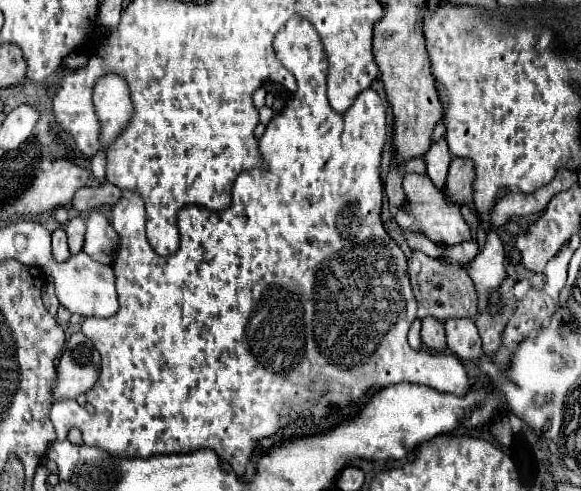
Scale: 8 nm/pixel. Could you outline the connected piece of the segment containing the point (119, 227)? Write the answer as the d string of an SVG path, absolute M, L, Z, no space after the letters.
M293 17L293 19L289 19L285 25L283 25L283 29L277 33L277 37L275 37L275 41L273 41L273 49L275 49L275 53L277 53L277 57L279 57L279 61L285 65L285 67L295 67L295 79L297 79L297 91L295 91L295 95L291 97L291 101L285 105L285 109L281 111L281 113L277 113L271 121L269 121L269 125L267 125L267 131L265 131L265 135L259 139L259 149L261 149L261 155L263 155L263 163L265 163L265 167L263 169L251 169L251 171L243 171L237 179L235 179L235 183L233 183L233 191L231 191L231 205L227 207L227 209L223 209L223 211L209 211L204 206L198 205L188 205L185 206L179 211L177 217L177 226L179 229L179 233L181 233L181 247L179 247L179 251L175 253L175 255L169 255L169 257L157 257L157 253L151 249L151 245L149 245L149 241L147 241L146 236L146 210L143 207L143 199L141 197L137 197L137 193L133 193L133 191L123 191L123 197L121 197L121 201L111 209L111 223L113 223L113 227L115 227L115 231L119 233L119 237L121 237L121 249L119 249L119 253L117 253L117 257L115 257L115 263L113 263L113 271L115 271L115 277L117 277L117 295L119 295L119 311L113 315L113 317L109 317L109 319L97 319L97 317L89 317L89 319L85 319L83 323L81 323L81 331L93 341L93 345L97 347L97 351L101 353L101 377L99 377L99 381L87 391L87 401L95 407L95 413L91 413L91 415L81 415L81 417L69 417L69 411L65 413L67 417L57 417L57 401L53 403L53 409L51 409L51 421L53 421L53 425L55 425L55 431L57 431L57 439L63 439L65 435L67 435L67 425L75 425L75 427L79 427L81 429L81 435L83 435L83 441L85 441L85 445L91 445L91 447L99 447L99 449L103 449L103 451L109 451L109 453L113 453L113 455L119 455L119 457L151 457L151 455L157 455L157 453L189 453L189 451L197 451L197 449L203 449L203 447L209 447L209 449L213 449L223 461L227 461L227 463L231 463L233 465L233 469L237 471L237 475L243 475L245 473L245 465L249 463L249 459L251 459L251 451L253 451L253 447L255 447L255 443L261 439L261 437L269 437L269 435L273 435L273 433L277 433L279 429L283 429L285 425L289 425L289 423L293 423L293 421L299 421L299 423L319 423L325 415L327 415L327 411L329 411L329 407L331 405L347 405L347 403L357 403L357 401L361 401L369 391L373 391L373 389L381 389L381 387L387 387L387 385L395 385L395 383L403 383L403 381L409 381L409 383L421 383L421 385L427 385L427 387L431 387L431 389L437 389L437 391L441 391L441 393L453 393L453 395L465 395L467 391L469 391L469 377L467 377L467 373L465 373L465 369L463 369L463 365L461 365L461 361L455 357L455 355L433 355L433 353L427 353L427 351L415 351L415 349L411 349L409 347L409 343L407 343L407 331L409 331L409 325L413 323L413 319L415 319L415 309L417 309L417 301L415 301L415 297L413 297L413 291L411 291L411 285L409 285L409 273L407 273L407 259L405 259L405 255L403 255L403 251L399 249L399 245L387 235L387 231L383 229L383 223L381 223L381 205L383 205L383 183L381 183L381 153L383 153L383 145L385 145L385 141L387 141L387 133L389 133L389 127L387 127L387 113L385 113L385 105L383 105L383 101L377 97L377 93L373 91L373 89L365 89L359 97L357 97L357 103L353 105L353 107L349 107L349 111L345 111L345 113L337 113L337 111L333 111L331 109L331 105L329 105L329 101L327 101L327 95L325 95L325 91L327 91L327 57L325 57L325 49L323 49L323 45L321 45L321 39L317 37L317 31L313 29L313 25L309 25L309 21L305 21L305 19L297 19L297 17Z

